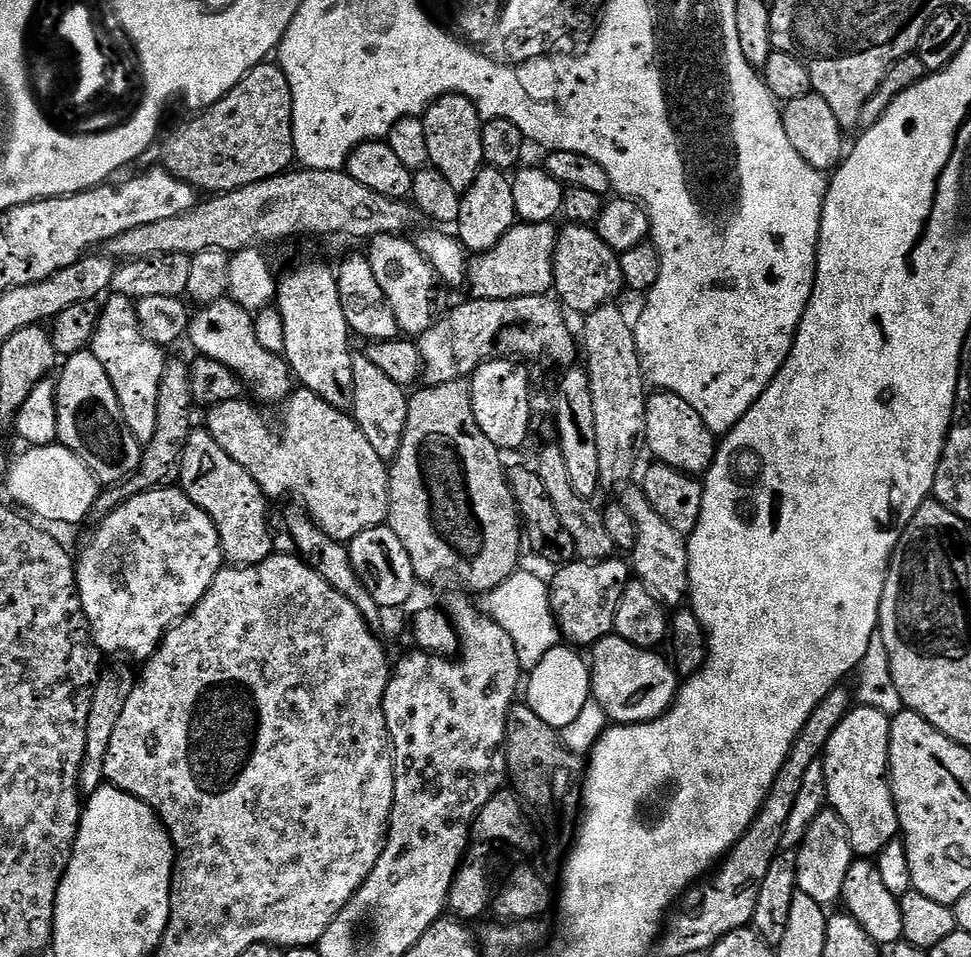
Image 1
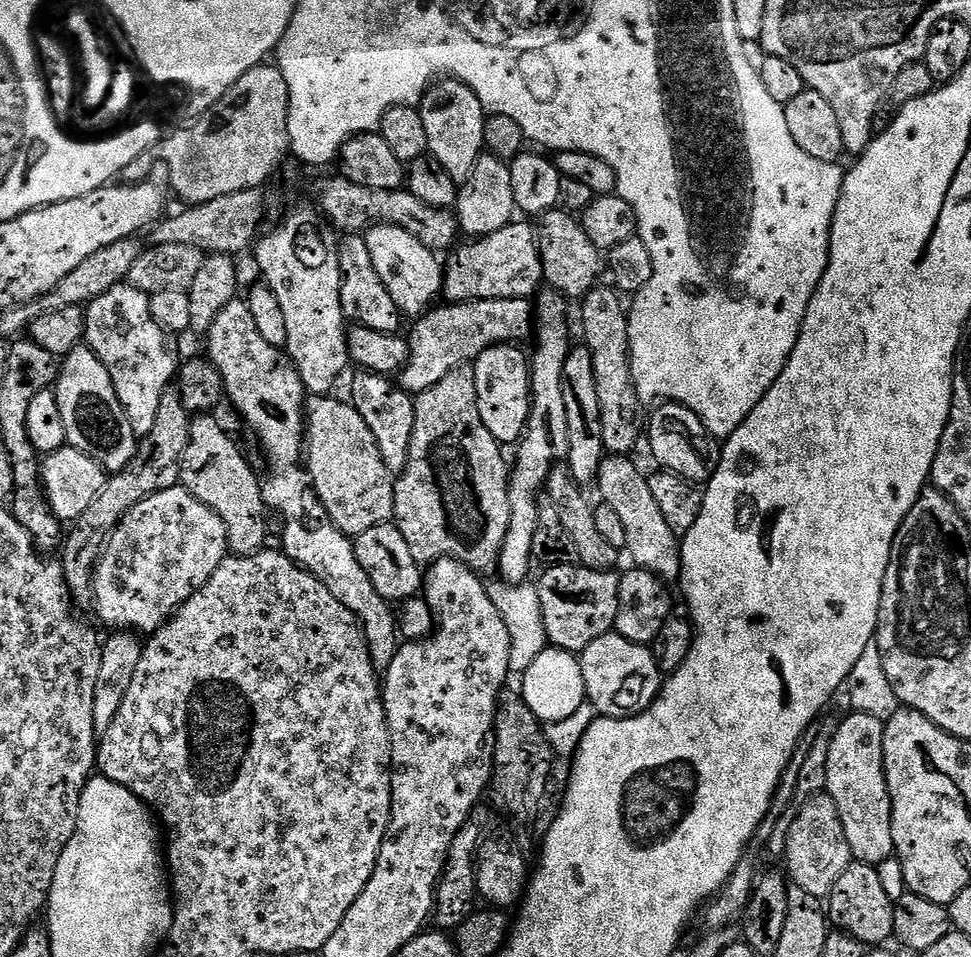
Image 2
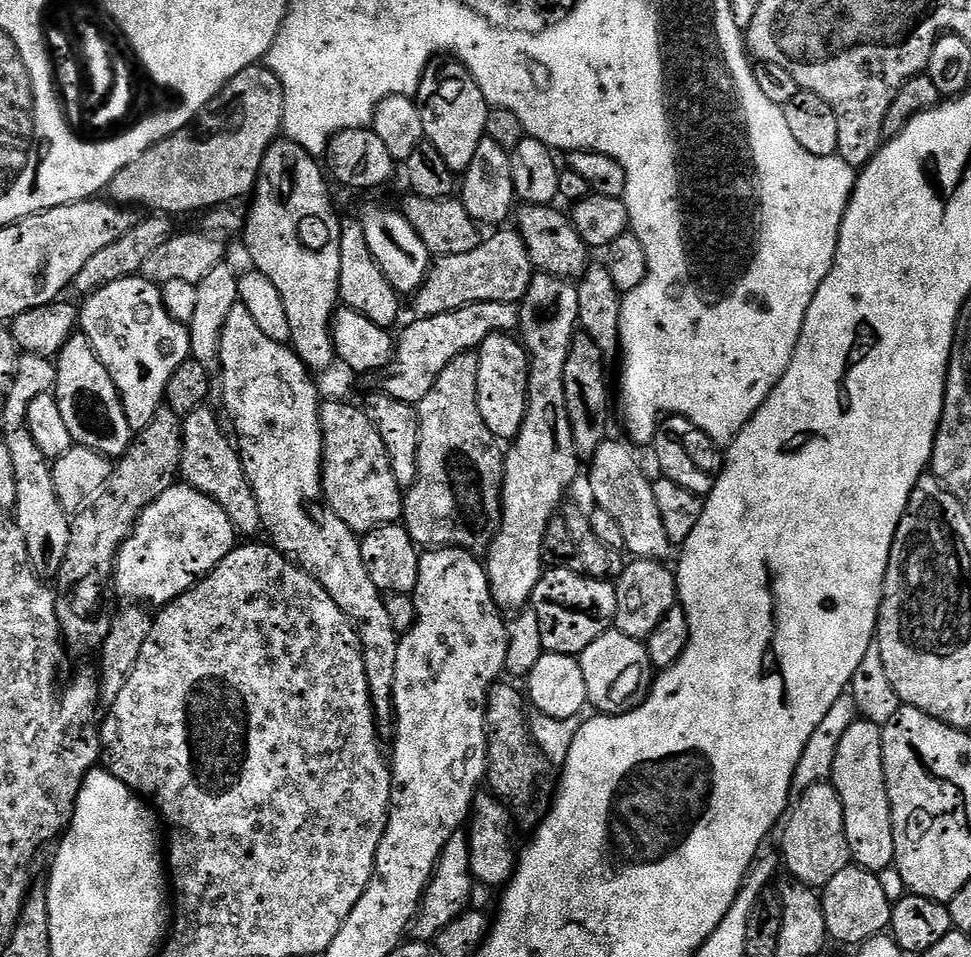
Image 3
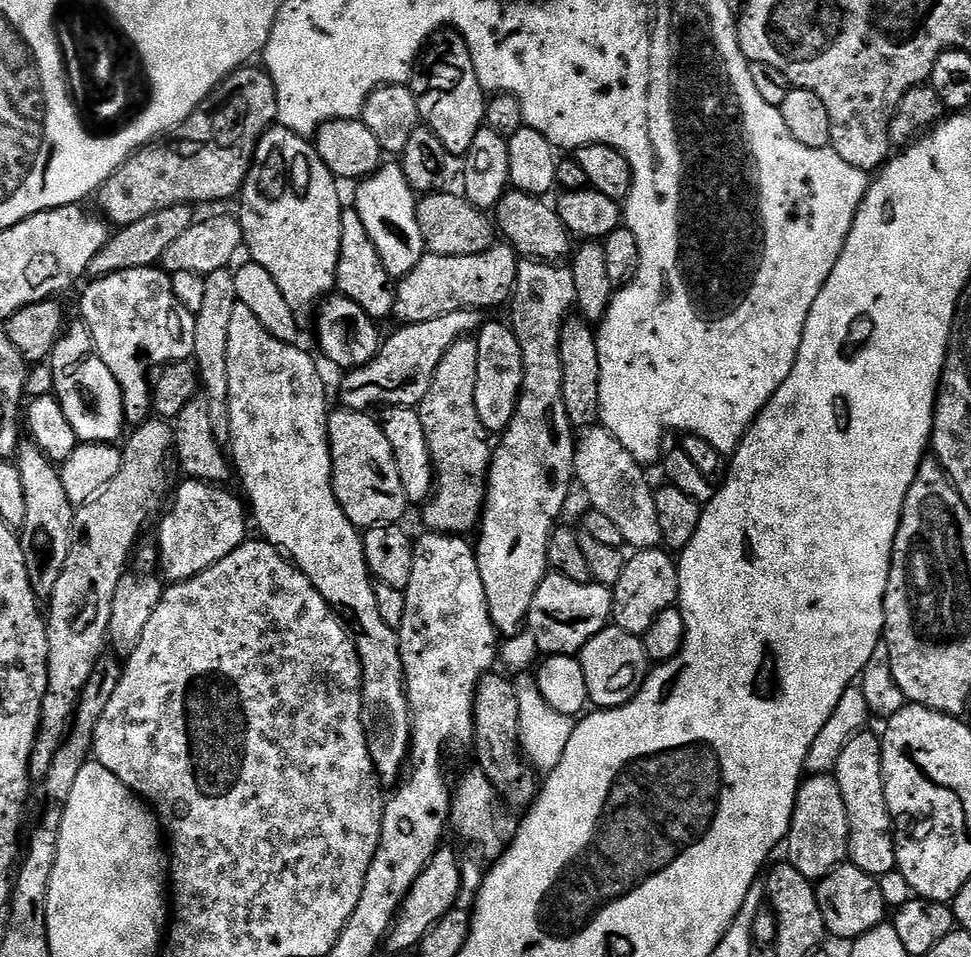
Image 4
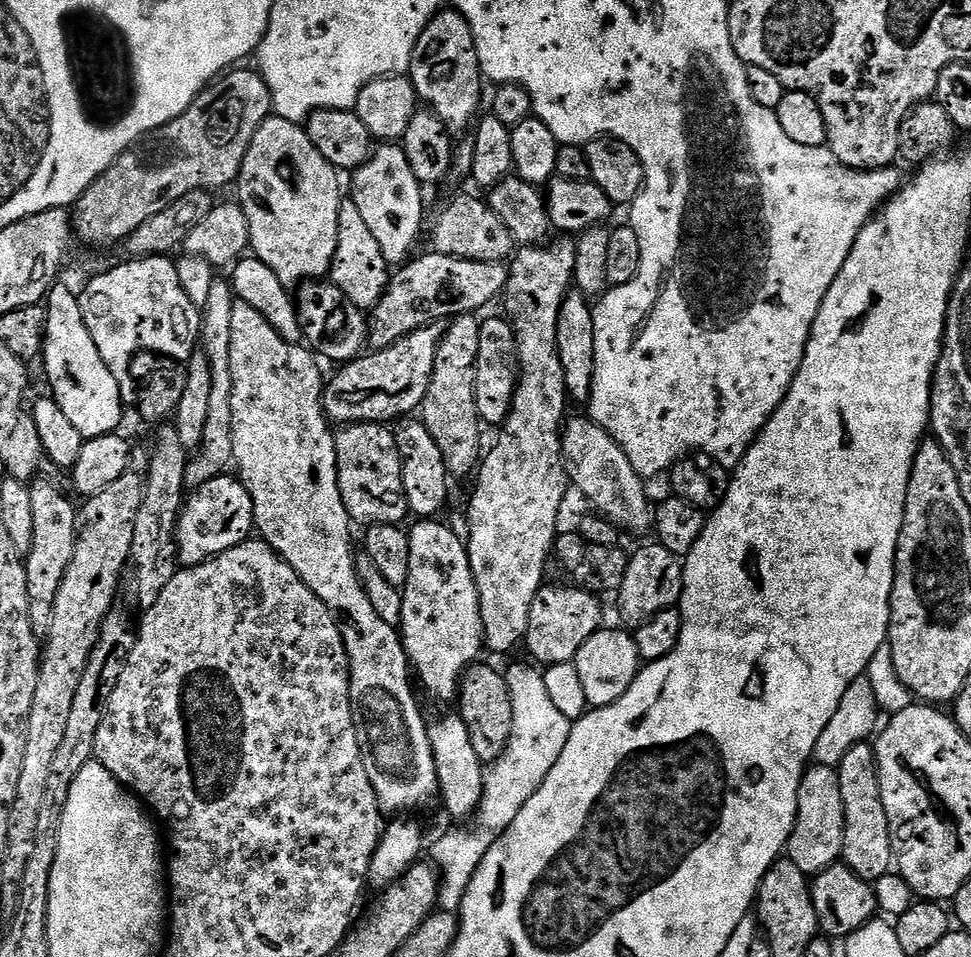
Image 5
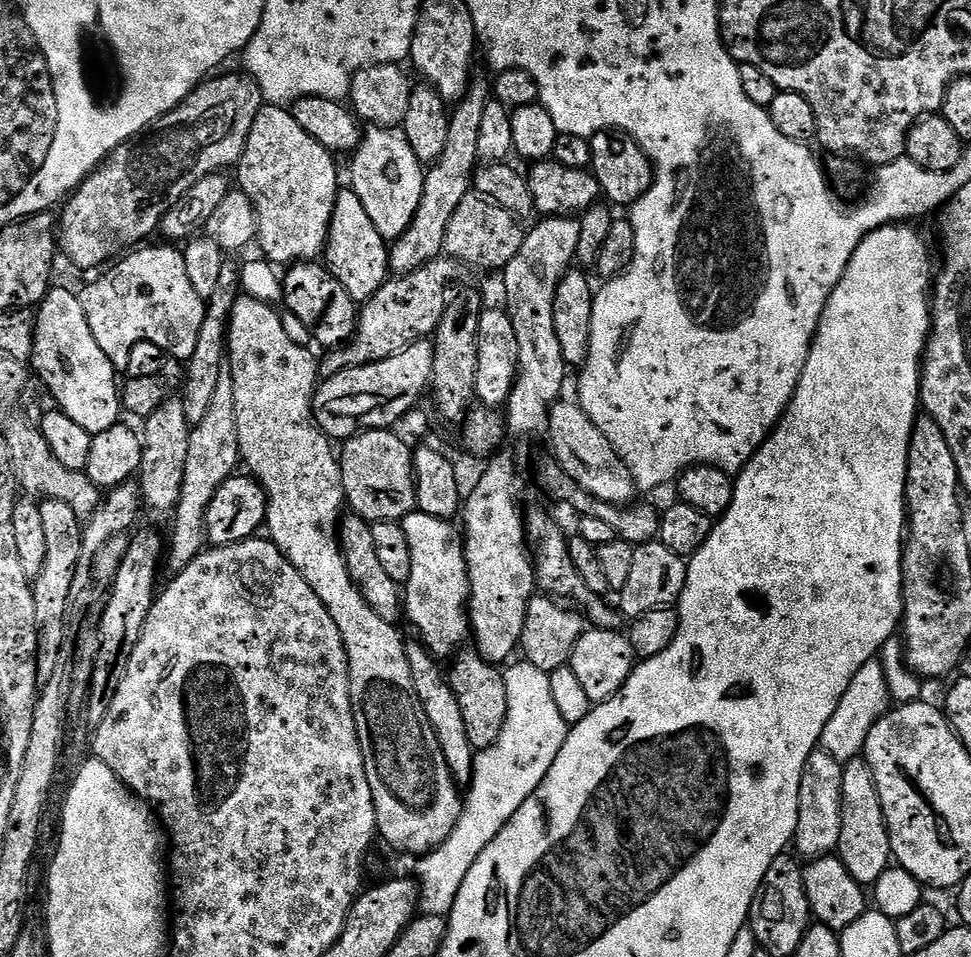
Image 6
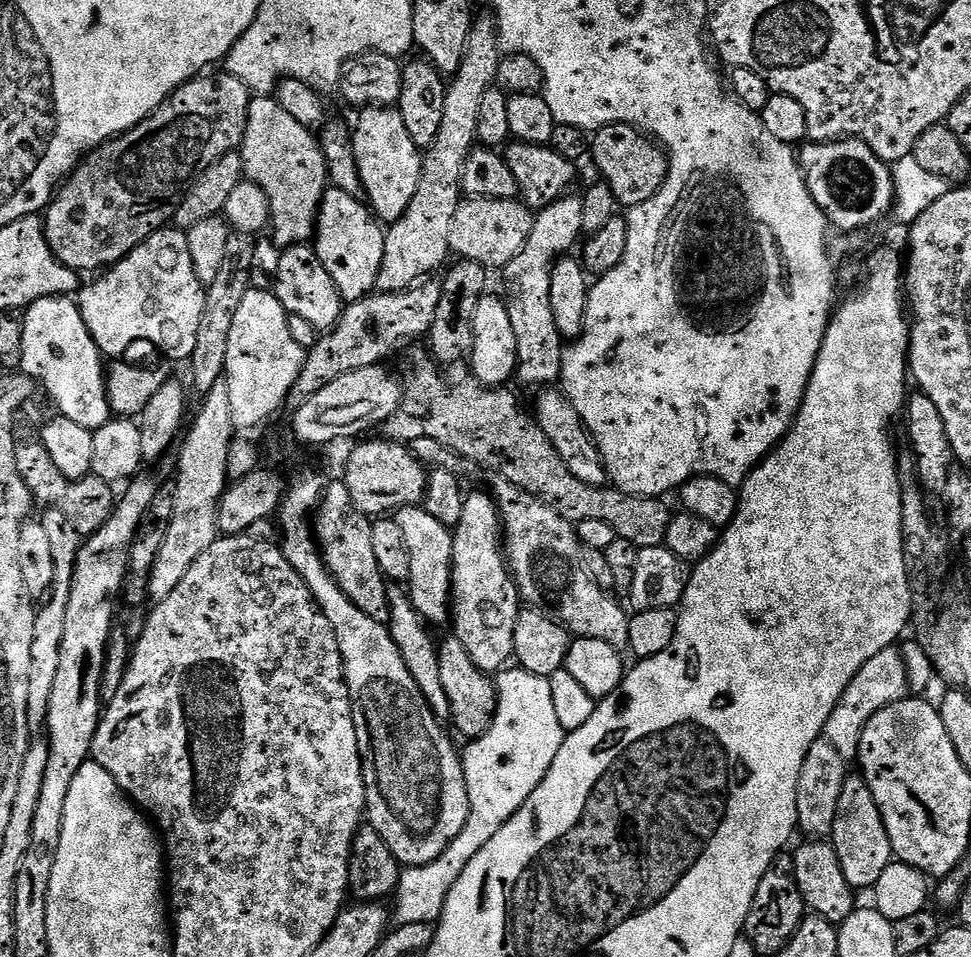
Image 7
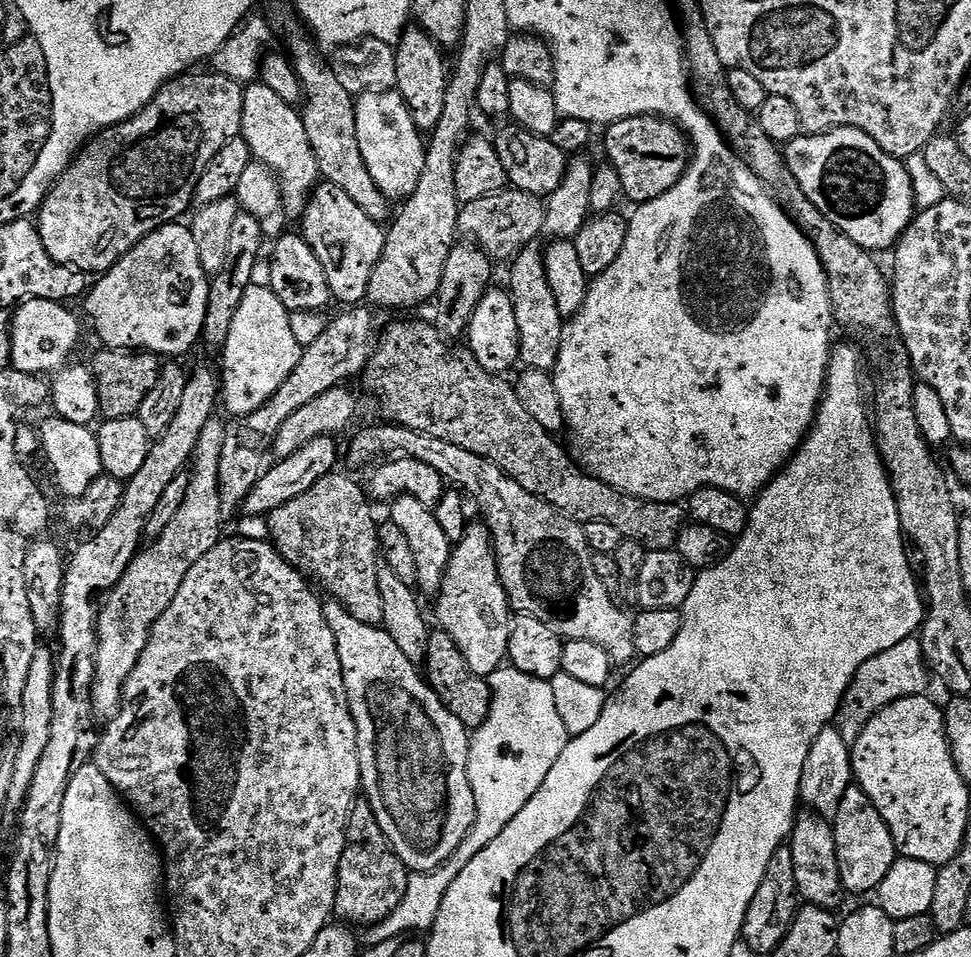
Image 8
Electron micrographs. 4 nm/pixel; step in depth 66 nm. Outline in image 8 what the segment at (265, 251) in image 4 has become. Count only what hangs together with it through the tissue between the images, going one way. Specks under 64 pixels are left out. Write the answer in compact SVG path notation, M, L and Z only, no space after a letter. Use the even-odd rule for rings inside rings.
M253 82L244 88L240 136L246 146L250 146L253 161L264 164L279 180L283 215L299 221L304 215L309 198L312 197L312 191L321 179L310 138L306 138L303 115L293 105L282 102L282 98L278 98L278 94L270 90L270 86Z

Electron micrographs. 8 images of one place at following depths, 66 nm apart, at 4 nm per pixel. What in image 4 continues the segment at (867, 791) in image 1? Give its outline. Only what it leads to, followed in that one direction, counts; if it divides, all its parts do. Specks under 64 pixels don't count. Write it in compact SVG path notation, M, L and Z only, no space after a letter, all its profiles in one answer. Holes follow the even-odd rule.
M871 730L854 734L838 757L834 773L838 789L849 816L847 859L858 870L877 878L896 871L896 841L892 830L892 815L886 806L886 790L882 774L881 737Z

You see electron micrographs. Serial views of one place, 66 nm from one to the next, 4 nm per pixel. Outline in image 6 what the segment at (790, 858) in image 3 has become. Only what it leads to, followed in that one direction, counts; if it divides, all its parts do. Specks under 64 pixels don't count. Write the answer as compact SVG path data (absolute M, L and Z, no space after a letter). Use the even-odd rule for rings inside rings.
M823 750L812 752L806 760L799 784L798 826L793 836L795 851L805 859L829 855L840 845L842 774L843 765Z

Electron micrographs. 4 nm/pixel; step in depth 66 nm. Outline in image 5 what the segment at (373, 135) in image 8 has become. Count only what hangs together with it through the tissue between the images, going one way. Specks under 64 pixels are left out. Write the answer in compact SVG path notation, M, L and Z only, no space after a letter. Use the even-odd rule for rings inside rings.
M384 142L373 151L372 157L362 167L351 173L350 198L362 214L366 226L383 250L389 265L399 266L409 259L412 247L420 236L424 224L424 196L414 170L406 158L403 147L396 142Z

